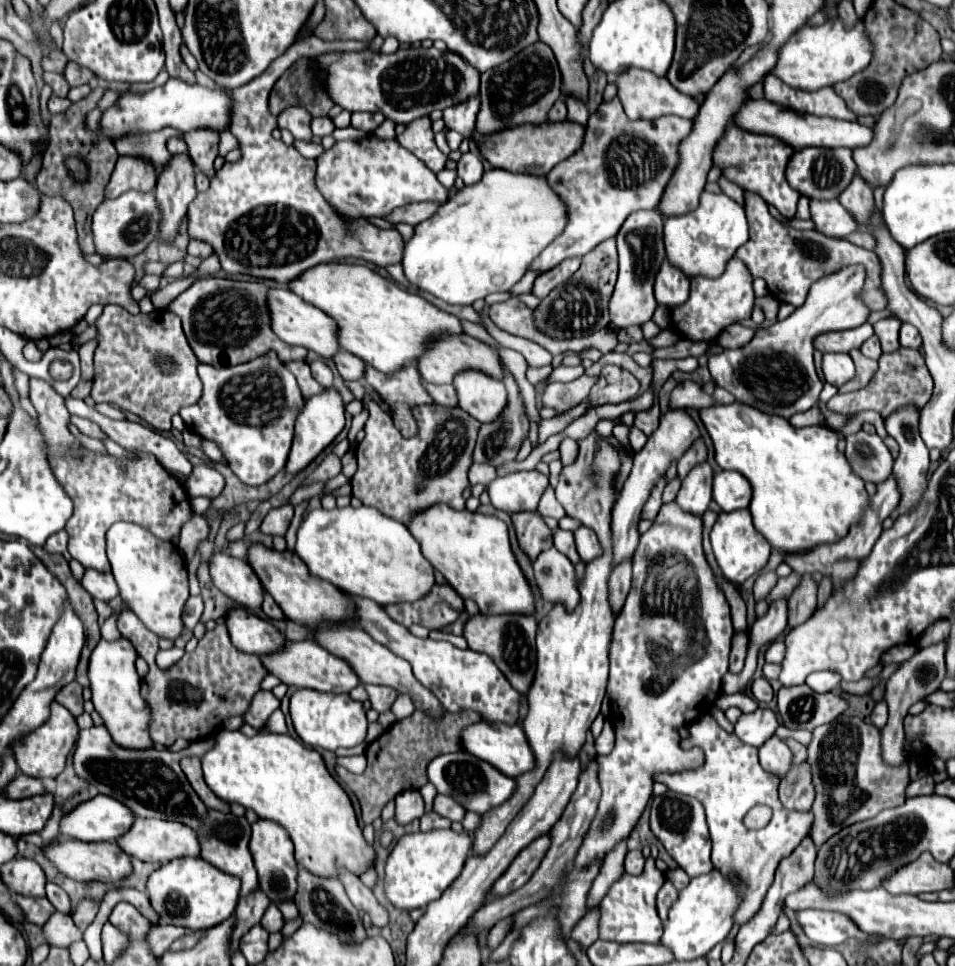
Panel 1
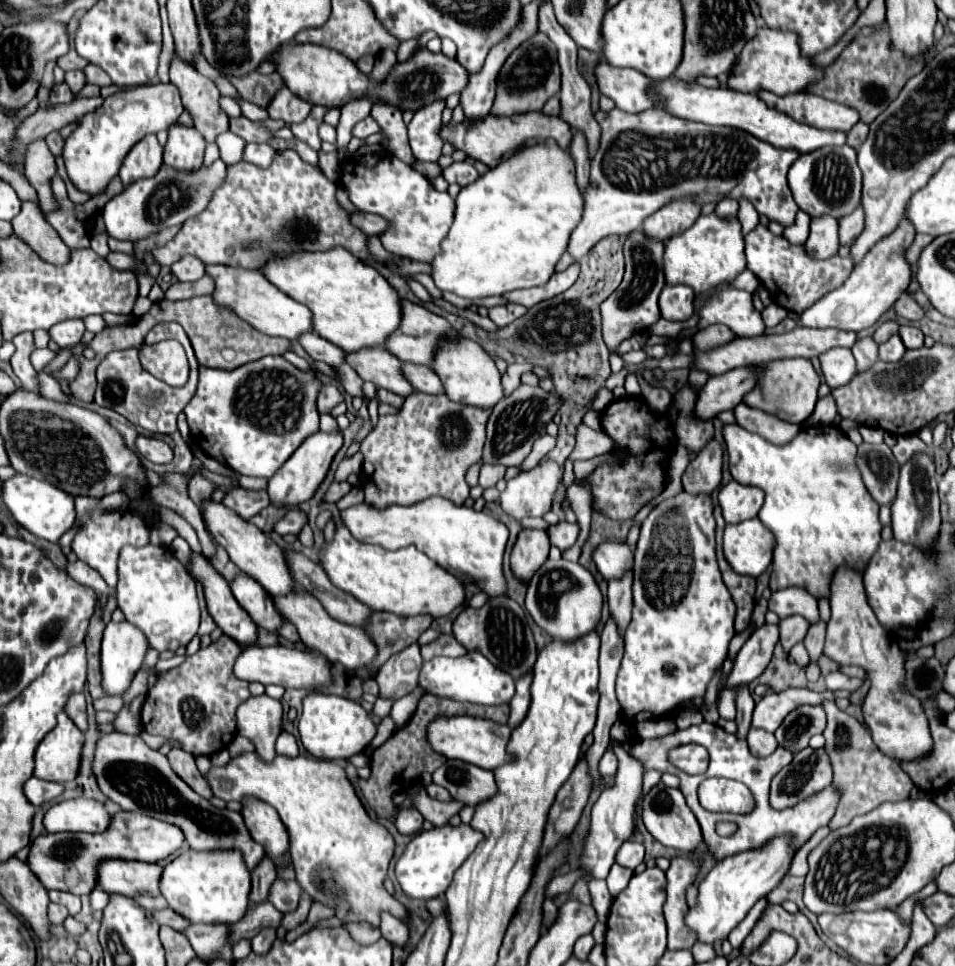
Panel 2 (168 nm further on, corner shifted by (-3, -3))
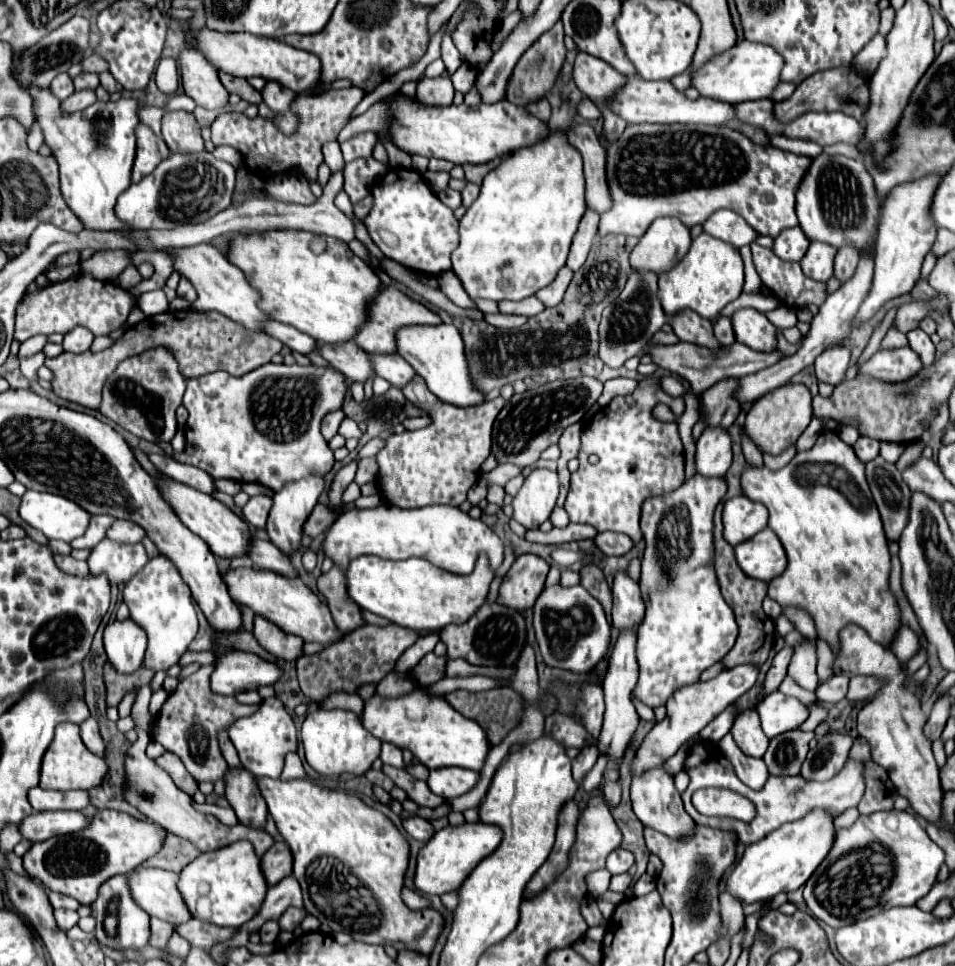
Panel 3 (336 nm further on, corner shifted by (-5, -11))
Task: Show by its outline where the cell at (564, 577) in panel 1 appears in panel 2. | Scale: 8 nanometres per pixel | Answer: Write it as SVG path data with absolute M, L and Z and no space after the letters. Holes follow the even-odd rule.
M563 557L559 561L547 559L527 585L525 607L535 623L545 629L553 639L573 641L595 629L601 617L601 605L603 597L593 575L583 565L571 563Z

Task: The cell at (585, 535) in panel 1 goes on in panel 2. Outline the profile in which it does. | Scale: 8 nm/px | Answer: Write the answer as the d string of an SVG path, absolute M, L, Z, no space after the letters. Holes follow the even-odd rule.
M605 541L595 547L593 563L597 565L599 573L609 581L613 577L621 577L627 571L627 567L633 563L633 551L627 543Z

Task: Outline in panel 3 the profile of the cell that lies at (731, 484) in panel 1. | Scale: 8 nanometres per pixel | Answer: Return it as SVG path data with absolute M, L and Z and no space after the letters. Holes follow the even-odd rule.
M745 495L725 501L723 537L729 545L739 545L767 527L767 507Z

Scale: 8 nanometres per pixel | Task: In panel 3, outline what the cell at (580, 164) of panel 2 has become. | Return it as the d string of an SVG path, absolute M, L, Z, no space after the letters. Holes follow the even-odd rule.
M587 209L587 213L583 215L583 219L579 223L579 229L577 229L575 237L573 237L571 253L569 253L569 259L567 259L567 267L571 271L577 271L585 263L587 253L589 253L595 237L597 237L597 227L599 227L597 213Z

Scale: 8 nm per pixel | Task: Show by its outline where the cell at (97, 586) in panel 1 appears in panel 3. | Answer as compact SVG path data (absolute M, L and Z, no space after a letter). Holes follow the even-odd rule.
M55 555L55 563L61 571L65 571L69 575L81 575L83 577L83 575L89 573L87 561L77 561L71 555Z

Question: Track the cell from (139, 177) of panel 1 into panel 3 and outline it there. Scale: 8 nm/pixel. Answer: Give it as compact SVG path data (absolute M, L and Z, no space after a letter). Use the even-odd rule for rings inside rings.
M139 123L139 129L135 129L135 137L137 137L137 157L133 165L133 183L139 183L161 163L161 159L169 155L169 149L165 147L163 139L157 137L147 125Z

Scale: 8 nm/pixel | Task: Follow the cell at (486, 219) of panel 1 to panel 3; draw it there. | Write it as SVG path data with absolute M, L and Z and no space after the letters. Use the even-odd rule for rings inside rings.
M551 133L547 139L515 149L491 173L485 175L481 193L465 217L459 221L461 243L453 251L453 271L461 279L469 297L485 297L491 301L521 301L549 285L557 271L565 265L571 239L585 213L583 161L579 151L563 133Z

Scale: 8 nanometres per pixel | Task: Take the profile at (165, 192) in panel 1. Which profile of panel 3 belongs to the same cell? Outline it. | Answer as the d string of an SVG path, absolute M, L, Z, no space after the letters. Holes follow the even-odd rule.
M165 113L161 119L161 133L171 153L201 153L205 151L199 123L193 113Z

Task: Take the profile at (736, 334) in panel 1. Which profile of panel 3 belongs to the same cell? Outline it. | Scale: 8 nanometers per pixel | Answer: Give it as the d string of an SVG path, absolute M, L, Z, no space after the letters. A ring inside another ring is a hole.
M719 317L715 323L715 337L721 345L733 345L735 343L735 333L731 329L731 319L729 317Z

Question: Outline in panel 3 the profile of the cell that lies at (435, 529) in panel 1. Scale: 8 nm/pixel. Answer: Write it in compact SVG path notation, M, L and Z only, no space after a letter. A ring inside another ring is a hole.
M379 505L375 509L347 509L327 531L323 553L343 571L361 555L379 555L383 559L419 557L439 569L457 575L473 571L479 551L485 551L491 569L503 561L503 541L481 521L471 519L457 507L429 505L423 509L395 509L395 505Z

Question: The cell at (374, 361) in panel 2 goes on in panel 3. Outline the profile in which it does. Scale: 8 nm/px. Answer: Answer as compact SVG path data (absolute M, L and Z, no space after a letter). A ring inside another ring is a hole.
M347 341L347 345L317 345L319 355L337 371L341 371L347 379L365 383L365 379L373 375L373 367L367 353L355 341Z

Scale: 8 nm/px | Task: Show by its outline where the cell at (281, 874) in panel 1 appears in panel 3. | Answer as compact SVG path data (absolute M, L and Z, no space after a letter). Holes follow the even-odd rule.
M243 767L229 769L223 775L225 797L243 825L263 829L267 821L267 805L259 793L253 773Z

